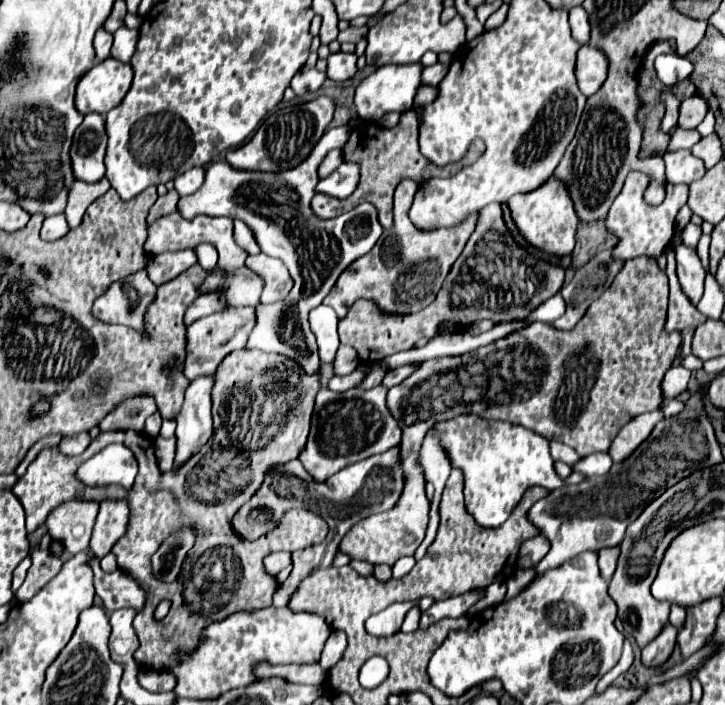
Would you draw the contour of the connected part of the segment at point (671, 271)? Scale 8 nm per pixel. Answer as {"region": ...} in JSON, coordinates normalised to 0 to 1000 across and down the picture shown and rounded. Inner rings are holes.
{"region":[[[937,329],[928,343],[928,350],[920,363],[920,376],[917,387],[923,394],[923,406],[926,406],[926,417],[923,417],[923,443],[920,443],[920,471],[931,471],[931,468],[945,468],[945,465],[959,465],[964,460],[970,460],[975,451],[967,448],[967,443],[961,443],[961,437],[950,428],[950,423],[942,417],[939,403],[932,389],[932,367],[930,350],[941,345],[941,329]]]}

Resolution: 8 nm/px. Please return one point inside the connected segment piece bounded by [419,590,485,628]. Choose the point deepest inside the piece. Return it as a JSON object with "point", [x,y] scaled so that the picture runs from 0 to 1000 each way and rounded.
{"point":[628,861]}

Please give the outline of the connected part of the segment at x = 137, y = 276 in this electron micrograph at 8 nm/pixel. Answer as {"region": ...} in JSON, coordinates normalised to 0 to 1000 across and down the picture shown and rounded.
{"region":[[[203,383],[178,389],[172,397],[161,397],[150,411],[134,423],[128,445],[145,460],[200,462],[200,443],[214,426],[217,406],[206,397]]]}

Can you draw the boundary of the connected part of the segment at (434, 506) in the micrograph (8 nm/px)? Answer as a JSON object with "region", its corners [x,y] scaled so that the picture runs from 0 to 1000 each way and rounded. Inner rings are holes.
{"region":[[[600,610],[589,613],[589,621],[583,627],[581,635],[581,647],[578,647],[578,658],[583,661],[583,667],[589,670],[589,684],[594,684],[600,691],[597,706],[593,712],[592,742],[586,756],[586,763],[575,777],[571,791],[574,796],[581,794],[589,784],[589,777],[596,772],[601,762],[606,746],[606,716],[614,692],[614,684],[619,678],[622,661],[619,661],[619,644],[614,641],[614,635],[608,635],[606,618]]]}

